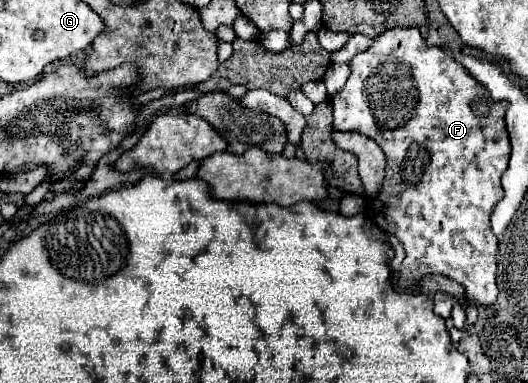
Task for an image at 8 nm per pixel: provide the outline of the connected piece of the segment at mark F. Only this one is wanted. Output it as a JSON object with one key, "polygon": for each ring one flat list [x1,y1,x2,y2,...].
{"polygon":[[405,28,405,30,387,30,383,36,379,36,371,48,363,54,357,54,351,62,351,76,347,80,347,84,343,86,343,90,339,94,335,94,333,100,333,128,339,132,359,132,371,140,375,140,379,144,379,148,385,152,385,178,383,184,377,192,375,198,369,200,367,205,367,215,380,229,385,230,387,234,399,238,399,242,403,244,407,256,403,260,403,270,401,270,401,278,399,278,399,286,403,288,411,288,419,276,427,276,427,274,441,274,449,280,455,280,457,284,461,284,465,288,465,304,473,304,477,308,487,308,493,306,497,302,497,284,495,284,495,276,497,276,497,254,499,254,499,242,497,236,491,232,491,208,503,198,503,188,501,188,501,174,505,172,507,164,509,164,509,154,511,154,511,146,509,146,509,136,505,130,505,108,507,104,503,102,495,102,491,100,491,94,487,92,487,88,483,84,479,84,475,78,469,76,469,72,457,62,453,60,451,54,447,54,443,48,439,46,427,46,427,42,423,40,423,36,419,34,419,28]]}

